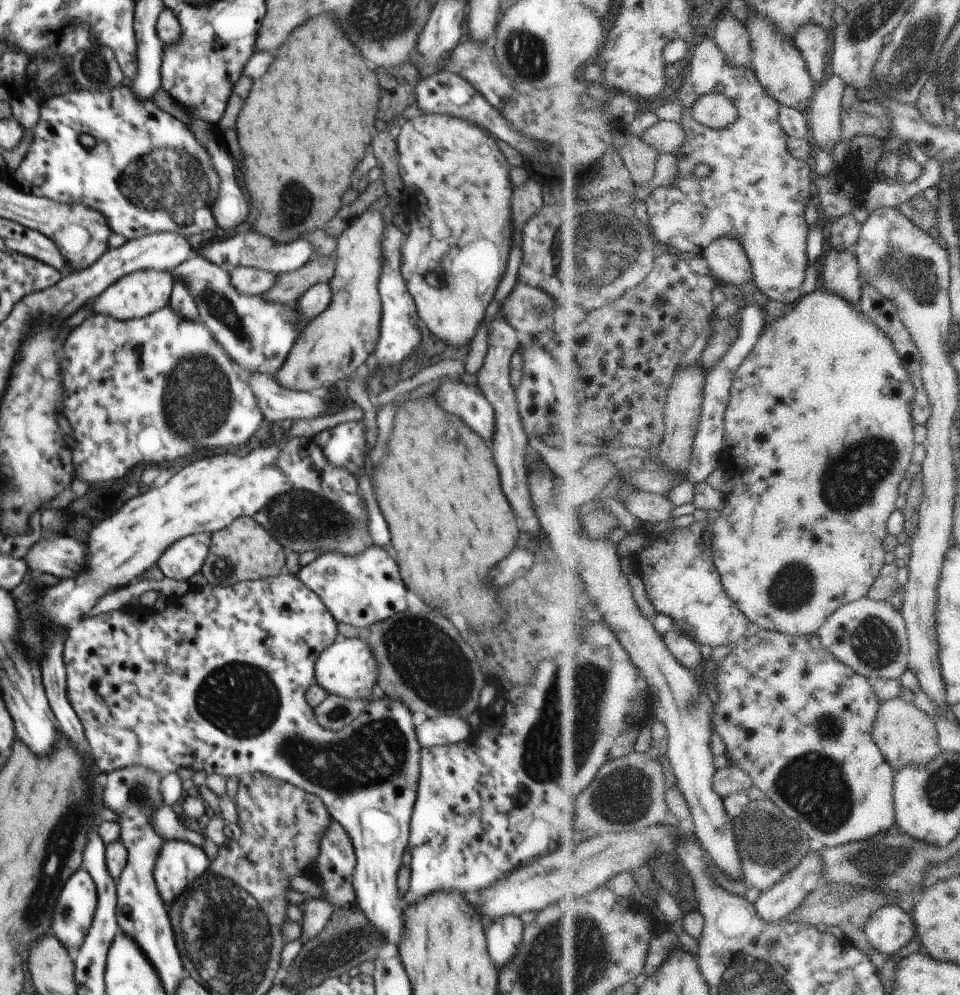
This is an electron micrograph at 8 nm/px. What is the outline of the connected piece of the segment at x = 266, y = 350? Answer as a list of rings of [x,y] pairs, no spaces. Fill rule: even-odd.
[[[195,252],[176,268],[169,270],[174,280],[182,281],[197,302],[200,321],[212,332],[213,337],[221,347],[229,354],[230,358],[248,372],[270,373],[274,376],[284,364],[290,349],[294,346],[299,332],[308,324],[308,321],[300,319],[294,305],[281,305],[272,301],[266,301],[262,296],[248,296],[239,293],[230,282],[229,272],[222,270],[218,265],[212,264],[208,259]]]

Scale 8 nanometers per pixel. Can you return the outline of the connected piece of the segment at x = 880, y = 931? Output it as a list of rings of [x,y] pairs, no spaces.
[[[890,904],[870,917],[866,932],[875,948],[887,957],[898,954],[914,940],[918,934],[914,926],[916,920],[909,912],[900,905]]]

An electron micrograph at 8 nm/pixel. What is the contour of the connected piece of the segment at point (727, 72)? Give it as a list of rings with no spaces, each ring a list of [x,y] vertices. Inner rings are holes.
[[[710,37],[705,39],[700,43],[696,48],[694,48],[689,56],[688,61],[684,65],[685,78],[684,83],[680,88],[678,98],[685,103],[685,113],[684,118],[681,120],[681,123],[684,125],[684,128],[687,132],[686,144],[676,152],[676,157],[678,160],[679,170],[677,172],[677,177],[671,186],[661,186],[657,190],[653,191],[651,196],[646,200],[648,213],[650,216],[650,224],[653,226],[654,233],[656,234],[656,239],[660,240],[665,248],[670,250],[684,252],[684,254],[694,254],[702,255],[705,250],[718,239],[723,239],[724,237],[734,237],[739,241],[742,241],[742,244],[745,246],[746,252],[749,254],[749,257],[753,260],[753,265],[755,268],[755,282],[757,286],[769,296],[770,299],[774,301],[782,301],[793,306],[798,303],[804,296],[802,294],[802,284],[806,280],[806,274],[808,274],[808,267],[810,266],[810,255],[809,255],[809,238],[811,235],[810,226],[808,225],[808,218],[806,218],[806,210],[808,210],[808,204],[810,200],[812,201],[812,168],[805,160],[800,160],[797,156],[794,156],[793,152],[790,152],[789,144],[791,141],[791,136],[786,132],[786,129],[782,126],[780,120],[780,113],[782,108],[782,103],[775,96],[770,94],[769,88],[766,88],[766,85],[760,80],[758,73],[752,67],[745,66],[734,66],[730,60],[729,56],[722,50],[721,45],[718,44],[718,41],[715,37]],[[709,92],[723,92],[727,94],[730,98],[735,100],[735,104],[740,107],[741,117],[738,119],[736,124],[733,124],[730,128],[724,130],[716,130],[698,122],[693,115],[693,108],[696,104],[696,101],[705,94]],[[696,162],[704,163],[709,165],[712,168],[712,174],[708,178],[700,179],[696,176]]]

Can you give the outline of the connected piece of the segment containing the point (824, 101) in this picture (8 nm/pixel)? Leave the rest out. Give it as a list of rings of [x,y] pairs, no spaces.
[[[833,76],[818,89],[809,110],[813,138],[821,148],[830,149],[832,152],[842,138],[842,100],[846,88],[848,85],[841,76]]]

